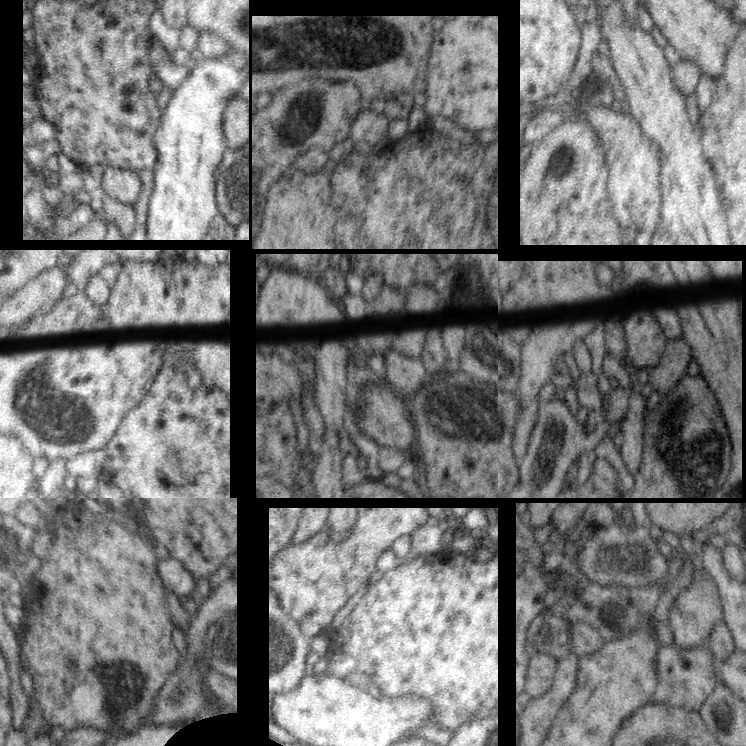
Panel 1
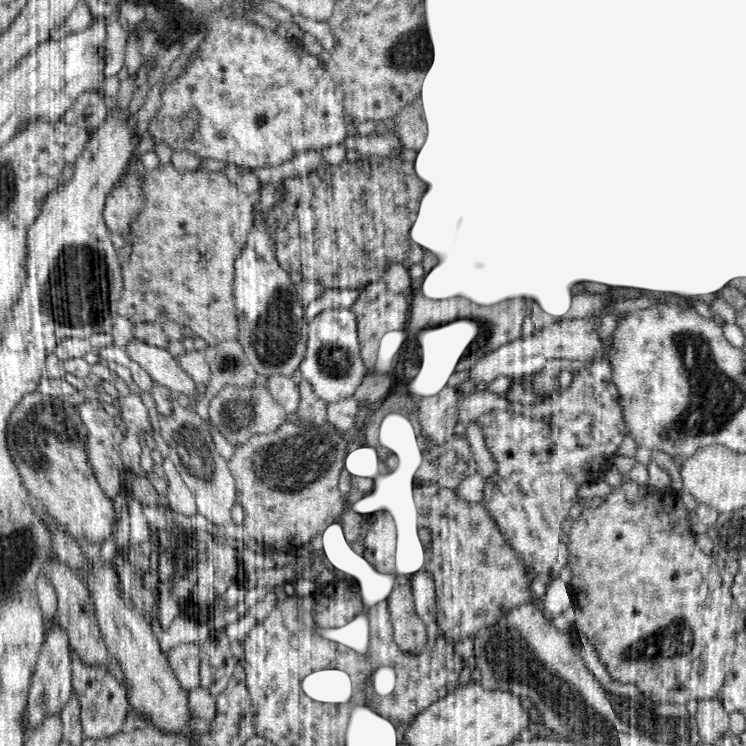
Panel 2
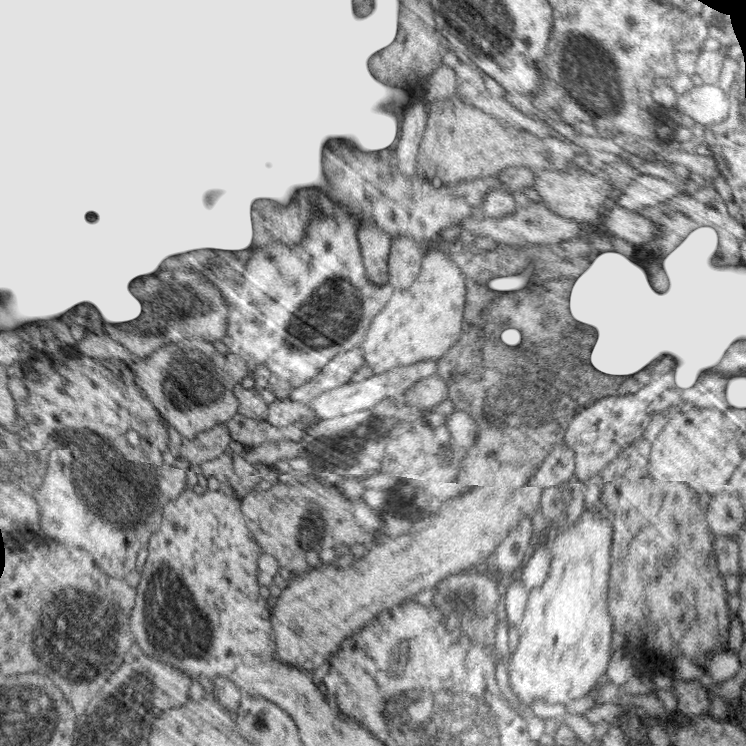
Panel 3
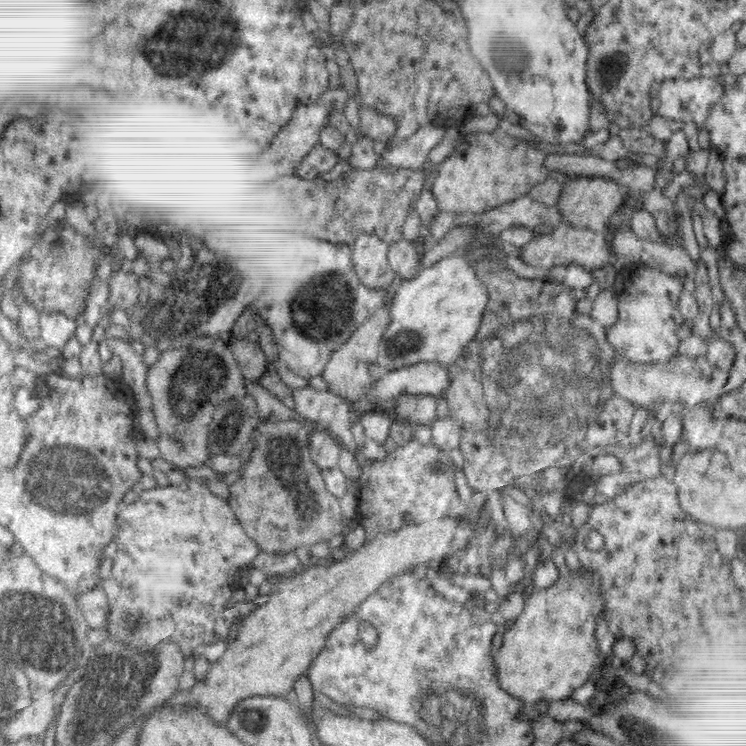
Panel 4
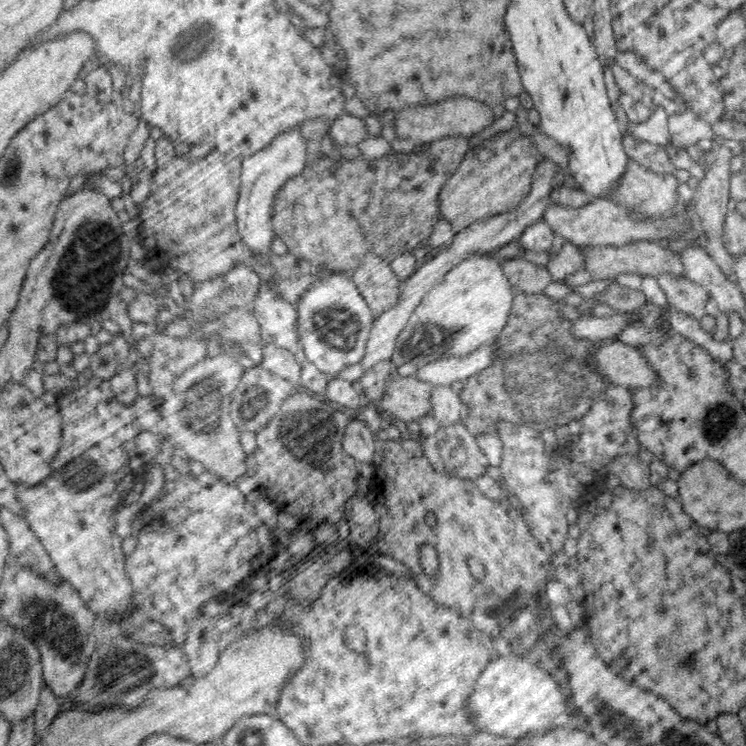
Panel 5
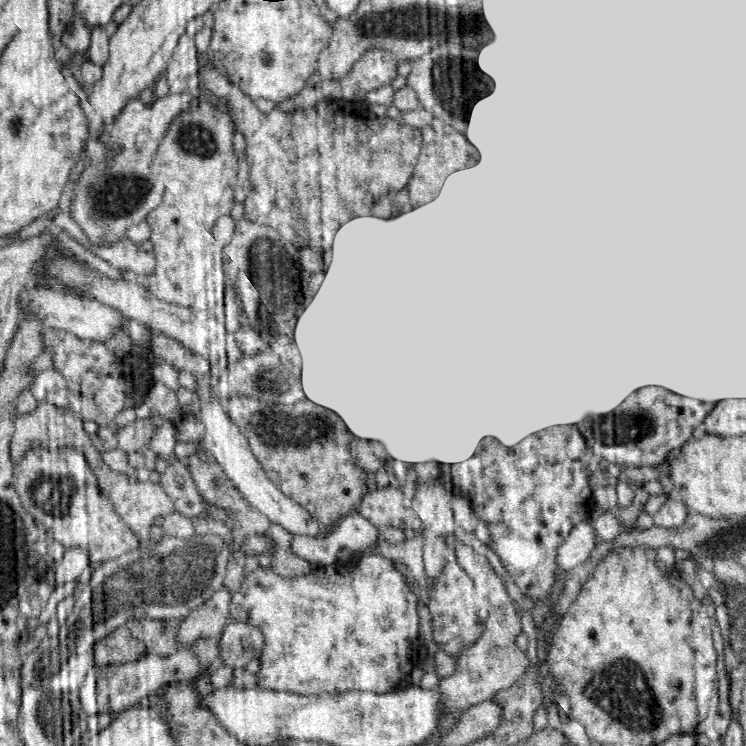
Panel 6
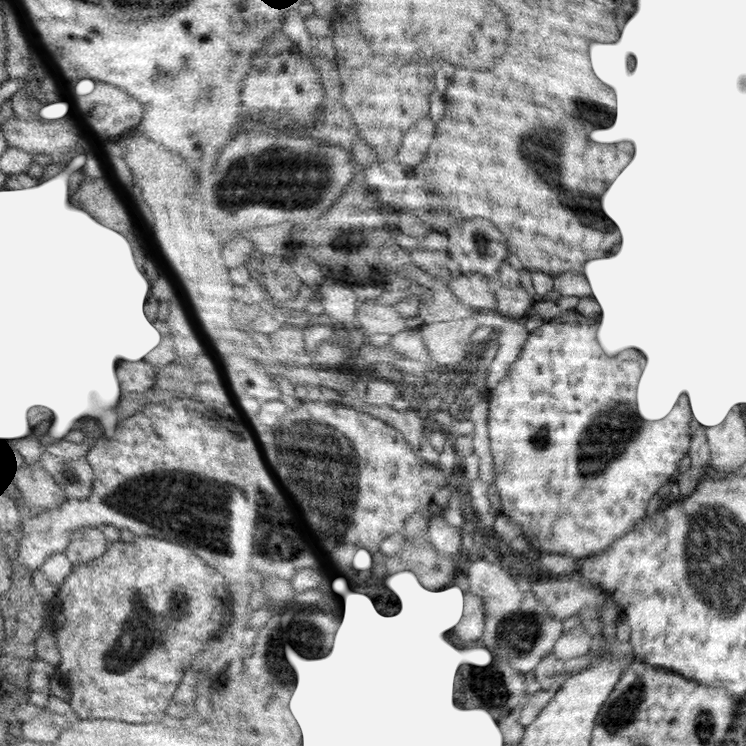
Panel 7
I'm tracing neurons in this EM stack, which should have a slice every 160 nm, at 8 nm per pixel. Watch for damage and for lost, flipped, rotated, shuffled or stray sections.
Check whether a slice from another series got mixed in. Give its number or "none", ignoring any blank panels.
7

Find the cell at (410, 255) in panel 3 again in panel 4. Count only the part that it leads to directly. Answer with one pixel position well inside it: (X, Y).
(403, 255)

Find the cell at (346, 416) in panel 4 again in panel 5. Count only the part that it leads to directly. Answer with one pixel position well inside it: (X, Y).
(339, 392)

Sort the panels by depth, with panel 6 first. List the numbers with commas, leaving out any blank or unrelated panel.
6, 1, 2, 5, 4, 3

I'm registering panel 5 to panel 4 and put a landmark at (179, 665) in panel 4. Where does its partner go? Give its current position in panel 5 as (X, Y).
(168, 673)

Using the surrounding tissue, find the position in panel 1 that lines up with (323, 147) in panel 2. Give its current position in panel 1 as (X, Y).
(435, 128)

